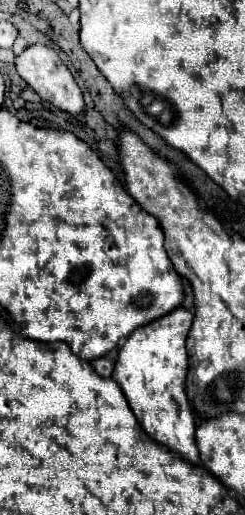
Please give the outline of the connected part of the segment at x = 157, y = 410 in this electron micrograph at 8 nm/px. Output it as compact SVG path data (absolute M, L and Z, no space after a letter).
M185 308L173 310L169 316L139 328L129 336L127 344L119 350L115 362L113 380L121 386L129 408L133 410L137 422L141 424L147 436L165 448L171 448L185 462L195 466L201 464L199 452L195 446L195 418L187 400L185 380L187 380L187 334L191 330L193 316Z

